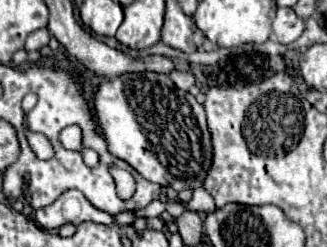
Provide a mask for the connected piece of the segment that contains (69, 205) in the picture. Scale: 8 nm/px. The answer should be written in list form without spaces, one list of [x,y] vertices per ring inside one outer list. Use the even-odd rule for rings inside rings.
[[[66,190],[54,204],[44,206],[36,212],[36,222],[44,230],[58,230],[60,226],[72,222],[98,222],[98,224],[118,224],[118,226],[132,226],[136,216],[132,212],[122,212],[118,216],[112,216],[108,212],[96,210],[80,190]]]

